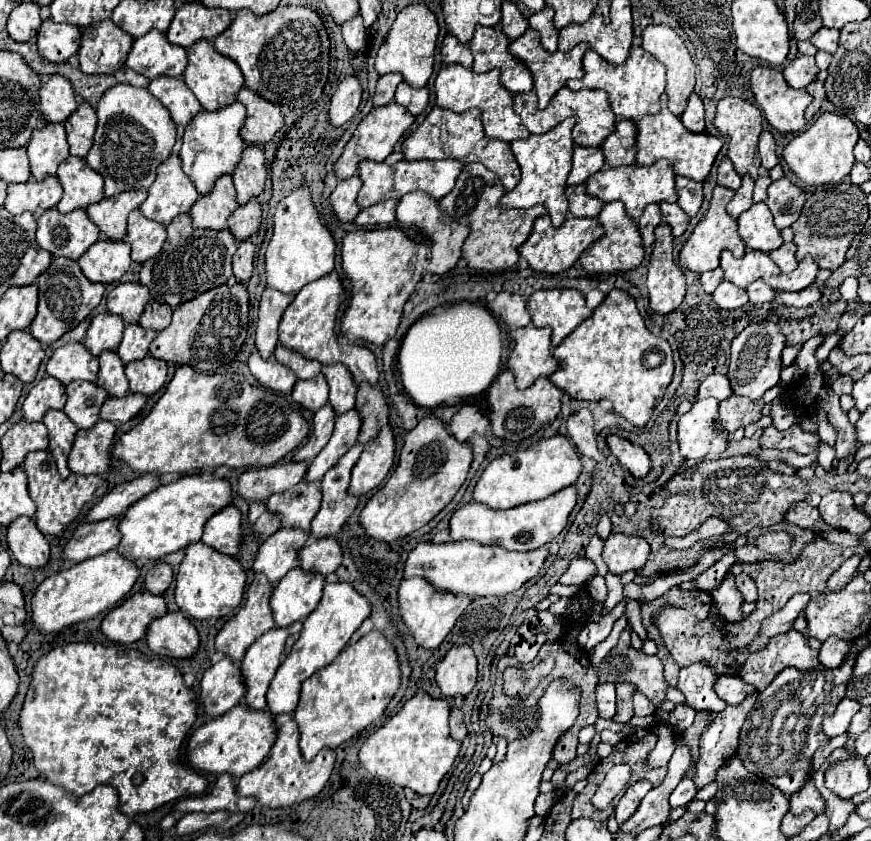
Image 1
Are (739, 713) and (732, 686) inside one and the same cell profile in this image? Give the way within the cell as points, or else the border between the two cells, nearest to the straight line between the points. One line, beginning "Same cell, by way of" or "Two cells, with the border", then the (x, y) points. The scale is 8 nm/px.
Two cells, with the border (727, 705), (741, 705), (746, 700), (746, 697), (748, 697), (748, 695), (757, 693)

